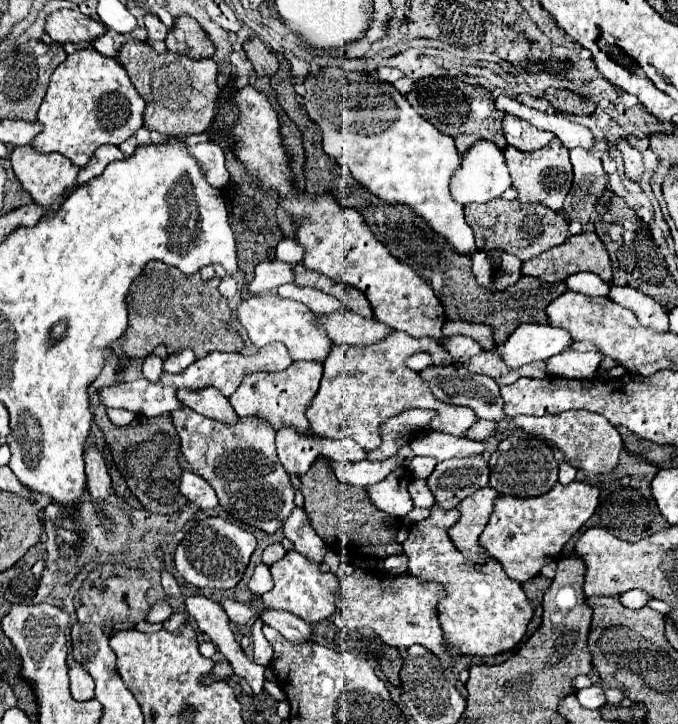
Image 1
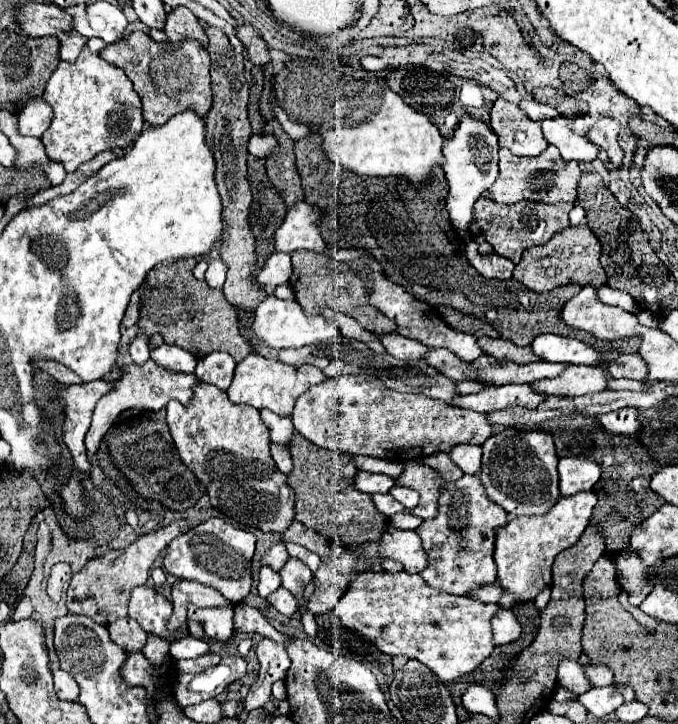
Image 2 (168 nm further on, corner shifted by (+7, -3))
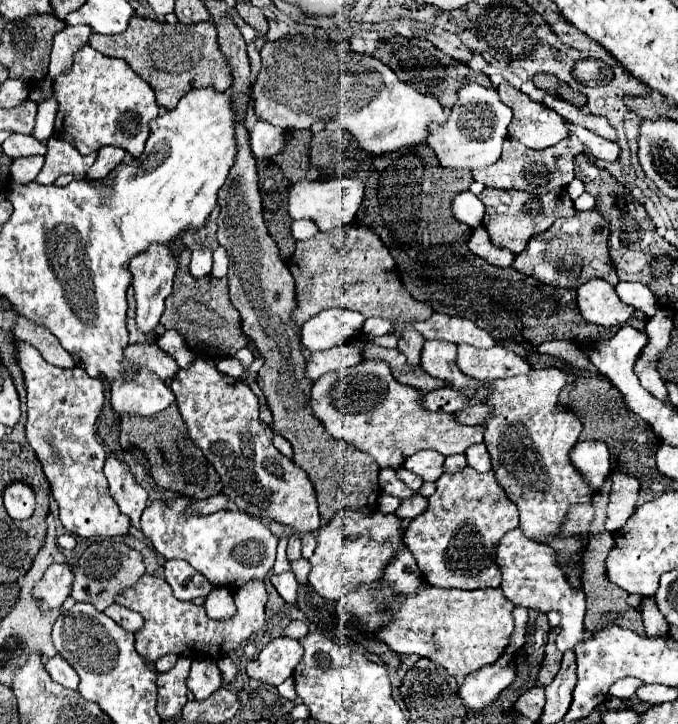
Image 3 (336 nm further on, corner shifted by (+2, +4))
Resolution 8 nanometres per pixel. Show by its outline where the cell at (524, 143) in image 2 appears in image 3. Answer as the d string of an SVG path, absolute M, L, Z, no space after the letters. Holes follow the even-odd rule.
M510 82L498 86L502 102L514 110L514 118L508 126L508 134L528 148L544 150L558 144L568 136L568 126L560 114L548 106L534 102L530 96L516 90Z

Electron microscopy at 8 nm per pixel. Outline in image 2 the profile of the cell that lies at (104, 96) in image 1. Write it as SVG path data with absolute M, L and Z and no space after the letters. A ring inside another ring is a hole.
M83 47L77 61L61 61L57 65L45 85L43 99L53 109L53 121L41 141L49 159L61 161L67 173L75 171L81 163L93 159L101 151L129 147L133 143L129 121L131 113L141 107L139 95L133 91L129 77L119 67L107 63L99 55L91 55L87 47ZM119 95L127 95L125 103Z

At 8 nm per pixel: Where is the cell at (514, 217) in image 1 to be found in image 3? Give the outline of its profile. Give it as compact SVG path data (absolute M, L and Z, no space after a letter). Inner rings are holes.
M484 188L484 192L478 196L484 206L486 206L486 214L482 224L486 226L492 242L496 246L508 248L512 254L520 254L528 240L534 234L540 234L544 230L548 230L554 220L562 218L562 216L574 216L574 202L568 198L568 192L564 188L552 190L548 194L528 194L528 192L518 192L518 190L494 190L494 188Z

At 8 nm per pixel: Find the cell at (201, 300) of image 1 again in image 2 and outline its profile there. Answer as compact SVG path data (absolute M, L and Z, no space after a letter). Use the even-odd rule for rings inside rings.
M195 259L179 261L169 265L157 265L151 269L141 283L141 317L137 321L137 333L151 339L159 333L165 343L177 345L197 359L213 353L227 351L235 361L243 361L249 355L247 341L239 335L237 329L237 309L227 303L221 289L211 289L207 281L193 277Z

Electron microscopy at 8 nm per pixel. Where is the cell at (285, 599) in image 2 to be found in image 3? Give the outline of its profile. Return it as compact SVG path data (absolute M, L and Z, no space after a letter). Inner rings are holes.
M284 572L284 574L272 574L270 576L272 586L278 590L278 594L288 602L288 604L296 604L296 590L298 590L298 582L294 578L294 574Z

